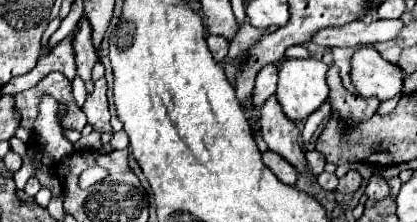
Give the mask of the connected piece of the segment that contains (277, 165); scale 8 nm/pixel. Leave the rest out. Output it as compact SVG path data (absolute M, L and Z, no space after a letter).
M265 150L263 154L263 164L267 166L267 168L271 168L271 172L283 182L283 184L289 184L289 186L293 186L295 184L295 180L297 180L297 170L295 170L295 166L291 166L289 162L285 162L285 158L281 158L279 154L275 154L273 150Z

